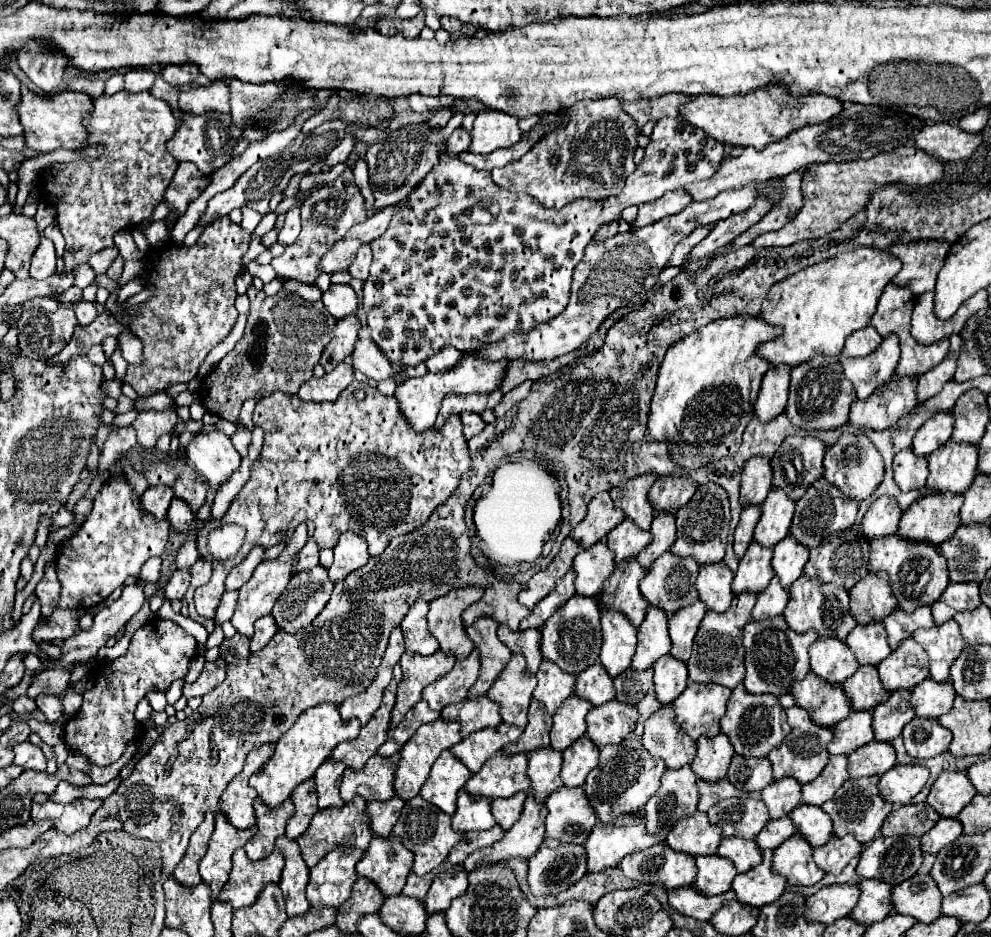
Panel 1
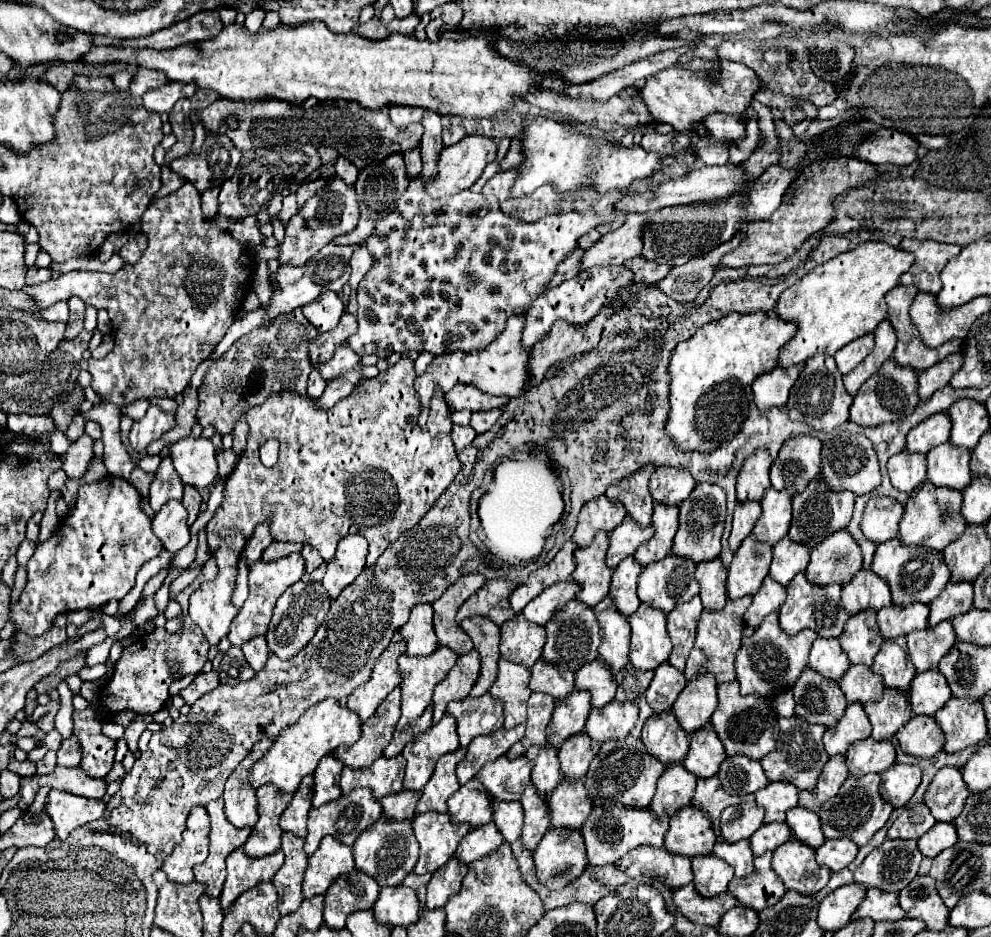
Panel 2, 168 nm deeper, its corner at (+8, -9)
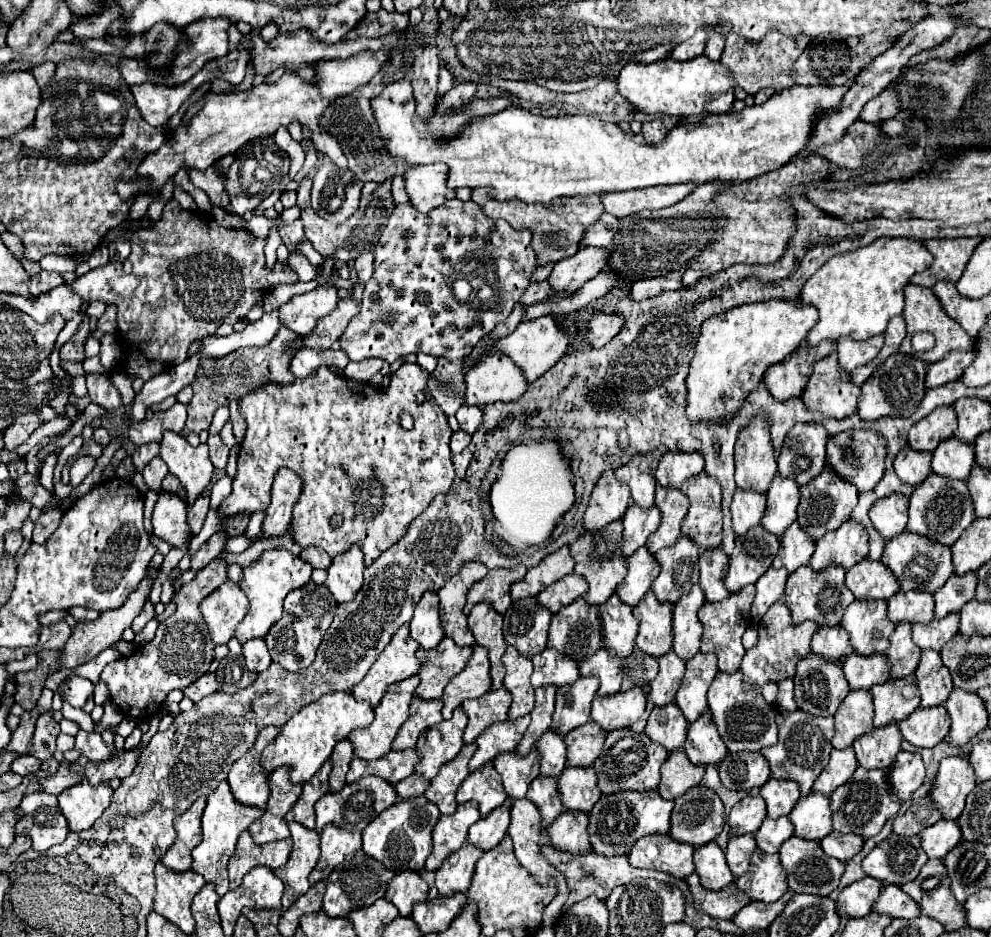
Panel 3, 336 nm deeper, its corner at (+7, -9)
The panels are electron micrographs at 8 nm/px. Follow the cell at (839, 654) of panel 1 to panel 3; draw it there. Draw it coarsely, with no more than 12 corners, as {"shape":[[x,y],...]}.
{"shape":[[840,625],[820,627],[812,651],[824,661],[842,661],[852,651]]}

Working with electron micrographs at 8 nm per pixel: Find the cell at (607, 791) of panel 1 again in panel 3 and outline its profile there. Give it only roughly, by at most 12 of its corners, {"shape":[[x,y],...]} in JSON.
{"shape":[[632,729],[610,731],[594,761],[604,795],[660,783],[668,751]]}

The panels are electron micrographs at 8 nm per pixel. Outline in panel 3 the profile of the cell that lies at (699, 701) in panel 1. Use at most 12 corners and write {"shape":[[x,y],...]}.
{"shape":[[714,653],[686,663],[680,709],[690,723],[708,707],[718,667]]}

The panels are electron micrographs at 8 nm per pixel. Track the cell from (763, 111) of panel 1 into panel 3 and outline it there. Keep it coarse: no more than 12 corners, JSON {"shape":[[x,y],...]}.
{"shape":[[706,55],[628,63],[618,91],[648,115],[730,113],[734,79]]}

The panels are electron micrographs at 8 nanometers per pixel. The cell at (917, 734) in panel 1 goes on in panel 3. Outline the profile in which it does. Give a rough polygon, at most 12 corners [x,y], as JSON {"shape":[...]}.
{"shape":[[916,709],[898,723],[914,747],[934,747],[950,727],[946,709]]}

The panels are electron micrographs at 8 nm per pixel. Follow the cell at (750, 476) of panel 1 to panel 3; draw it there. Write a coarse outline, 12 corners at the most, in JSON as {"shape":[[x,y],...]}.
{"shape":[[752,417],[734,451],[736,485],[766,493],[776,475],[768,421]]}

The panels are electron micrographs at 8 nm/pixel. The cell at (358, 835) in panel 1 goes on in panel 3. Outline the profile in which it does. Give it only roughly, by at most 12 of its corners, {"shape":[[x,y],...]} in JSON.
{"shape":[[364,777],[316,803],[316,833],[324,825],[364,827],[396,803],[394,787]]}

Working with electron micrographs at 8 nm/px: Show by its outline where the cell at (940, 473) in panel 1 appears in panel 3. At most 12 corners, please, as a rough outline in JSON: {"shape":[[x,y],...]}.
{"shape":[[956,437],[932,453],[932,471],[966,481],[974,447]]}

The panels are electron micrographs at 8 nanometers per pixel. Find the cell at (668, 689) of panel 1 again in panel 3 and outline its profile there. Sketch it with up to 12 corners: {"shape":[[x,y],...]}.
{"shape":[[674,651],[660,657],[650,699],[664,707],[674,701],[684,661]]}

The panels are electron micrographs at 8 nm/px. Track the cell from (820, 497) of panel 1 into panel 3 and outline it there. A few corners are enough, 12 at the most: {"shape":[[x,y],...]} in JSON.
{"shape":[[824,469],[800,487],[798,525],[814,541],[850,519],[858,489]]}

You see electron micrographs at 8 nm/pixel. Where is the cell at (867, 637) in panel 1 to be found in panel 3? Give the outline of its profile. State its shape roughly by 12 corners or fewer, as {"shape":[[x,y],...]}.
{"shape":[[854,601],[840,625],[860,655],[884,653],[896,629],[886,601]]}

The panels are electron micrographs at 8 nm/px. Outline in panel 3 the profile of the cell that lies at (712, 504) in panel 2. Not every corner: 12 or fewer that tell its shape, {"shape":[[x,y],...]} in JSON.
{"shape":[[700,473],[680,537],[700,549],[722,543],[720,485]]}

